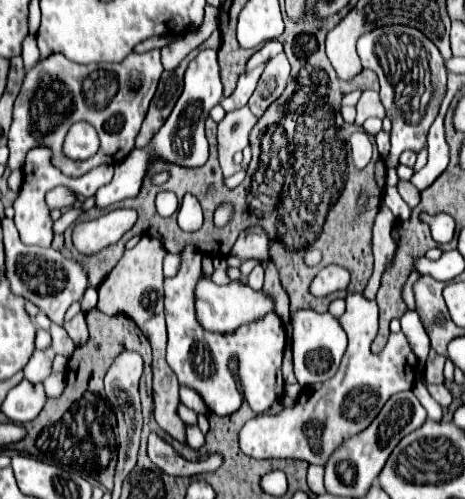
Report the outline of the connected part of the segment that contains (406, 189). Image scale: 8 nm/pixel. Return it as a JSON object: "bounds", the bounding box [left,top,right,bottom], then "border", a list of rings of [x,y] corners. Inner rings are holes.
{"bounds":[398,181,420,207],"border":[[[398,181],[398,193],[410,207],[416,207],[420,201],[420,191],[410,181]]]}

